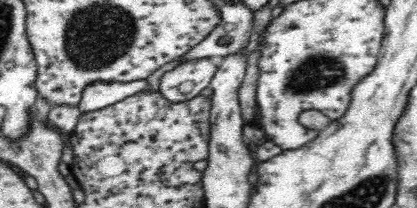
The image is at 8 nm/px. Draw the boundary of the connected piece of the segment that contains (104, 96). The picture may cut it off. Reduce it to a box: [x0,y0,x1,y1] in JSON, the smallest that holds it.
[79,79,147,113]

